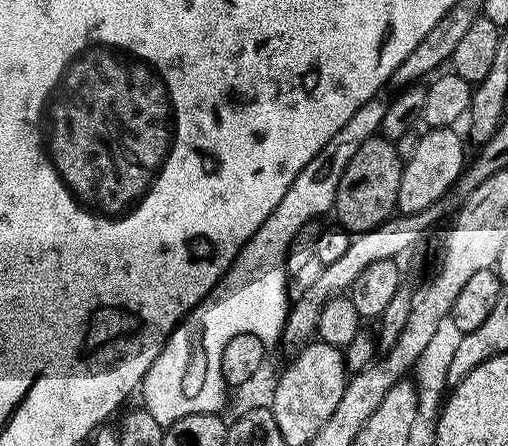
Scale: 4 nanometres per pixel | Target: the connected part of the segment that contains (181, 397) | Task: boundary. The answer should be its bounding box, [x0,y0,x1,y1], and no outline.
[140,100,386,428]

